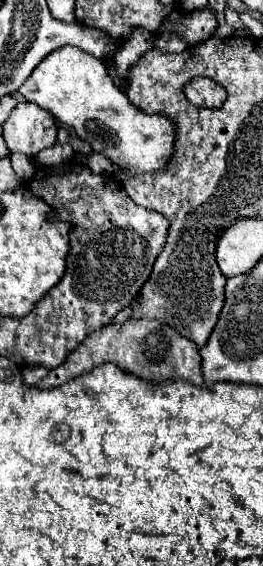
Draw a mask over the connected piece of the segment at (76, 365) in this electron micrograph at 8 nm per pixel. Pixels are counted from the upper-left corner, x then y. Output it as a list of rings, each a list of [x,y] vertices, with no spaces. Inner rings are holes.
[[[129,317],[125,323],[119,325],[105,325],[99,331],[93,331],[77,351],[71,351],[61,363],[61,367],[55,367],[49,371],[49,375],[37,383],[37,387],[57,387],[61,383],[67,383],[69,379],[93,369],[101,363],[115,363],[121,369],[141,375],[145,379],[185,379],[197,385],[203,385],[203,371],[201,371],[201,355],[199,347],[179,335],[179,331],[167,323],[161,323],[157,319],[133,319]]]

